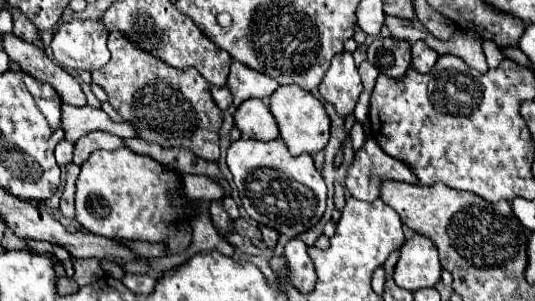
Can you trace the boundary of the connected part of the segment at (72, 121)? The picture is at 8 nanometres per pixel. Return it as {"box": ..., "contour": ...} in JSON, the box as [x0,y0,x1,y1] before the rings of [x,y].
{"box":[62,105,137,143],"contour":[[[64,105],[62,107],[62,129],[70,143],[76,143],[82,135],[86,135],[94,129],[104,129],[104,131],[124,137],[124,139],[134,137],[137,132],[131,123],[115,123],[102,109],[94,109],[88,105],[84,105],[84,107]]]}

